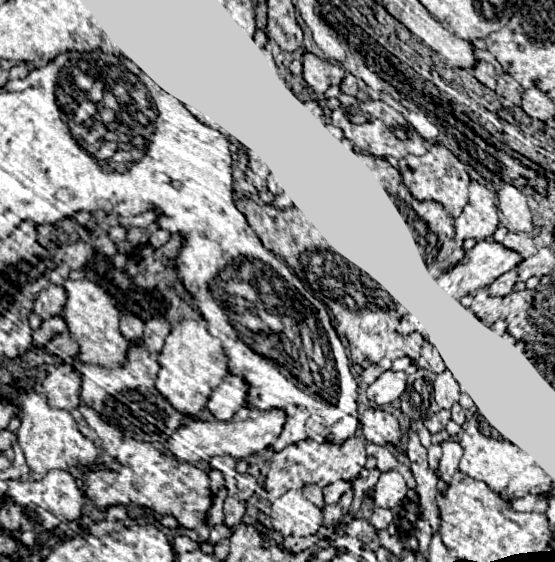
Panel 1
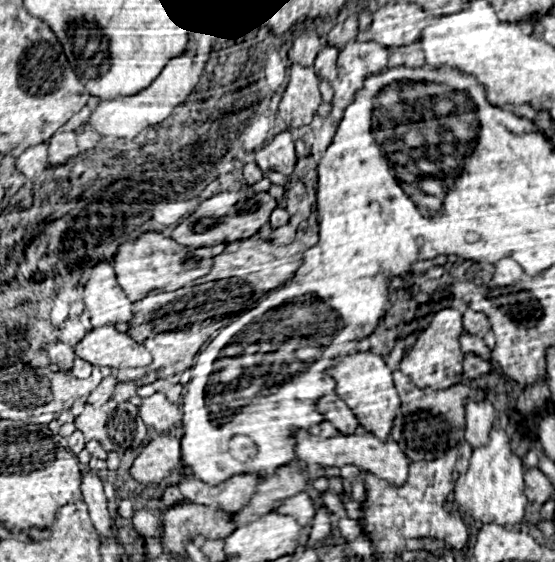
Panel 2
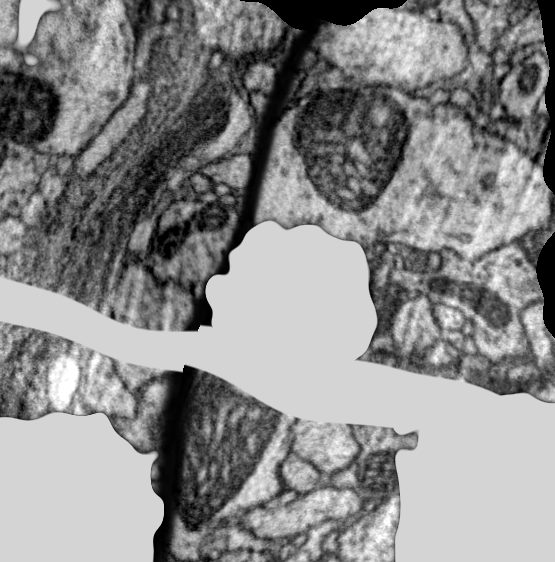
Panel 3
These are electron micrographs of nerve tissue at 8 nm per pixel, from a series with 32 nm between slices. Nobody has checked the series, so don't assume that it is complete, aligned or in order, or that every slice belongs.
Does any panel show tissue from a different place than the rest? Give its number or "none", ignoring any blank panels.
none

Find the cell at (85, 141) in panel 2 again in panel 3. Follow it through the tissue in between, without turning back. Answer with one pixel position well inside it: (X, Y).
(51, 186)

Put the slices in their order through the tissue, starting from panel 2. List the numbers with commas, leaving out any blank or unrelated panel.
2, 1, 3

